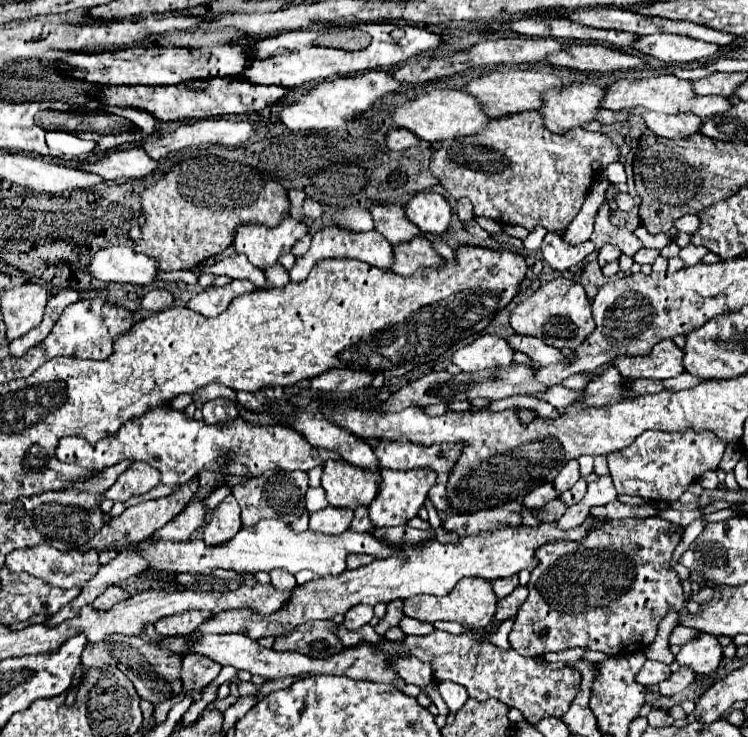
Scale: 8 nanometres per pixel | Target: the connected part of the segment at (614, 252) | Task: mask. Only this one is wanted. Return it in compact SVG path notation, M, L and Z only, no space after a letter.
M607 244L607 246L603 246L603 248L599 250L599 254L597 254L597 258L599 258L599 266L605 266L607 262L611 262L611 260L617 260L619 256L621 256L619 248L617 248L617 246L611 246L611 244Z

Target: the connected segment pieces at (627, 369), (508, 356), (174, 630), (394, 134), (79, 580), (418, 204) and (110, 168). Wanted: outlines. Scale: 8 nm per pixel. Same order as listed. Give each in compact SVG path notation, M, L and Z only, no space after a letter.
M661 340L653 346L653 352L647 356L617 356L613 366L623 378L675 378L683 374L683 350L673 344L673 340Z
M483 334L473 340L469 346L453 352L451 362L465 372L485 370L485 368L503 368L513 362L513 348L499 336Z
M183 612L177 616L165 616L165 620L159 620L155 624L155 630L161 636L189 636L207 618L211 618L211 612Z
M393 128L387 132L387 140L385 140L389 150L405 150L411 146L417 146L417 138L413 134L409 134L407 130L401 128Z
M37 546L37 548L17 548L11 554L7 554L5 566L11 572L27 572L35 578L45 580L51 586L59 586L59 588L83 588L99 570L99 560L97 560L99 552L95 550L87 550L87 552L79 552L79 550L69 550L69 552L59 552L53 546Z
M419 192L405 204L407 218L421 230L429 234L443 234L451 222L451 206L439 192Z
M117 148L107 152L99 160L83 162L79 168L85 172L93 172L105 180L117 178L143 178L155 170L157 162L145 154L141 148Z

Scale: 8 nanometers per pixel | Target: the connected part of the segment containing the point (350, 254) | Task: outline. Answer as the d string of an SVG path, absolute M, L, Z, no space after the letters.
M329 226L329 228L319 230L313 236L313 240L311 240L309 250L295 260L295 266L289 270L291 280L293 282L305 280L305 276L309 274L309 270L313 268L313 264L319 262L319 260L323 260L323 258L357 258L357 260L367 262L367 264L377 266L377 268L389 268L393 264L393 250L391 250L391 244L379 232L375 232L375 230L363 232L363 234L353 234L353 232L341 230L337 226Z

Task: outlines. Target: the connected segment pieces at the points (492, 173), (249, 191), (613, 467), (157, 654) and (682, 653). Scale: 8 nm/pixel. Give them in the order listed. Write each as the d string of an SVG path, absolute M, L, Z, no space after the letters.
M515 112L513 116L489 120L489 126L479 134L443 140L431 156L431 172L455 200L467 196L473 204L475 216L485 216L499 224L519 224L527 230L533 230L541 224L553 232L565 230L581 210L591 184L597 180L595 172L591 170L591 162L597 160L601 166L607 166L617 162L617 158L619 150L605 134L585 132L581 128L571 128L565 134L553 134L543 126L543 120L537 116L537 112Z
M199 156L185 160L179 168L175 164L161 180L145 188L141 192L141 210L145 224L141 226L141 238L133 242L133 250L157 260L159 270L191 268L189 271L196 276L199 273L225 274L229 278L251 280L257 288L265 288L263 272L243 254L233 252L203 271L197 264L231 246L235 230L243 224L275 226L289 212L289 198L279 182L251 166L227 162L223 158Z
M649 430L641 434L629 448L607 454L609 474L619 494L641 496L645 500L679 500L691 482L703 472L715 470L725 452L725 442L709 430L705 432L657 432Z
M107 636L101 640L101 644L89 644L85 646L85 652L81 654L81 662L89 668L99 666L117 666L125 672L125 676L135 684L141 698L149 700L151 704L159 704L161 698L173 698L177 692L183 692L181 686L181 656L173 656L173 652L161 652L157 644L149 642L141 636Z
M701 632L699 636L685 642L675 656L681 666L691 668L697 674L711 674L717 670L723 656L723 648L715 636Z

